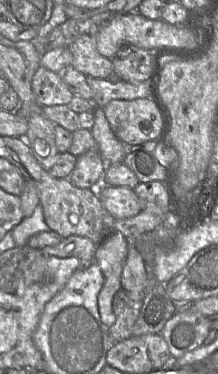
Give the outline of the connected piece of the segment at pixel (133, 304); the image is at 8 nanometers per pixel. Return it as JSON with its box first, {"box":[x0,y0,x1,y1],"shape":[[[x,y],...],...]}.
{"box":[109,289,143,342],"shape":[[[123,289],[117,291],[113,298],[115,323],[109,327],[110,335],[117,342],[131,337],[132,328],[138,319],[143,301],[130,299]]]}

